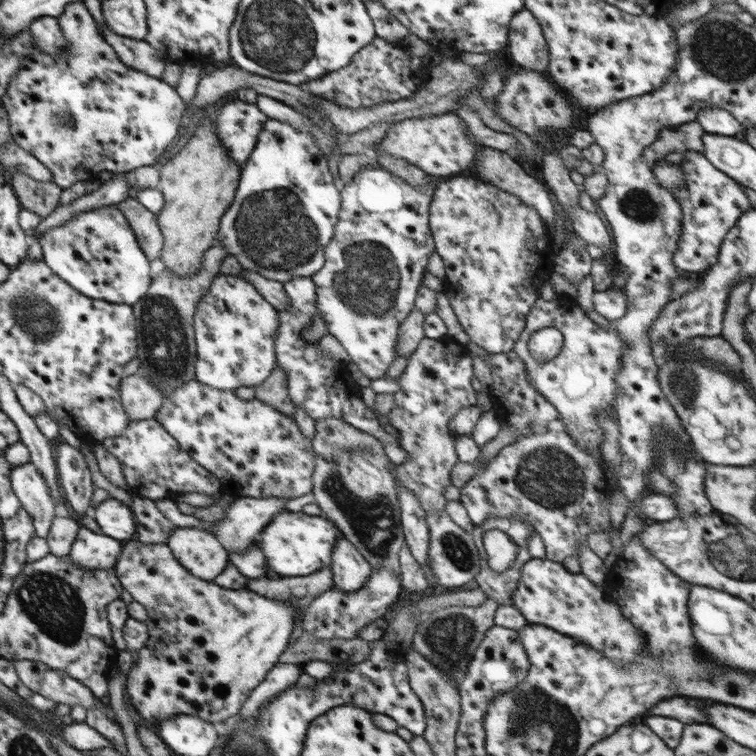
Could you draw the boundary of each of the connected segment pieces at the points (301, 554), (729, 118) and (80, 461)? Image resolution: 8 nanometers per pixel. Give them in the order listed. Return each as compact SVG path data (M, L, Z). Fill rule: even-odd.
M282 511L278 515L272 517L271 522L260 533L257 543L262 550L262 554L266 556L266 564L270 566L270 570L274 570L276 574L284 576L306 576L312 574L324 567L332 564L332 549L337 538L342 537L339 529L329 522L328 518L322 516L308 516L302 511Z
M706 107L696 115L696 121L706 133L722 136L743 136L745 127L730 114L720 107Z
M55 443L55 464L65 500L80 516L91 510L92 477L85 457L68 443Z

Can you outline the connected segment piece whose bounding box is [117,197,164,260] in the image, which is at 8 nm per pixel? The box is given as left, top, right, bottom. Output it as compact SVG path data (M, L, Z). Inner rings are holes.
M126 198L117 204L133 226L141 248L150 260L160 259L164 236L157 223L157 215L150 212L138 199Z

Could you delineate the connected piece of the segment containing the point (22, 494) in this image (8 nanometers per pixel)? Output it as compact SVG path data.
M27 463L12 468L12 487L26 512L33 516L38 538L47 539L52 520L61 512L38 468Z

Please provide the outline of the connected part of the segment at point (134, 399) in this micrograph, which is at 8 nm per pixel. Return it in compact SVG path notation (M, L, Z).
M134 374L126 377L121 384L122 406L130 416L130 422L142 421L155 417L164 404L164 396L148 378Z

